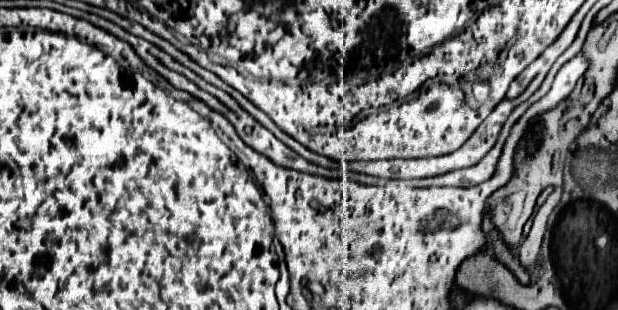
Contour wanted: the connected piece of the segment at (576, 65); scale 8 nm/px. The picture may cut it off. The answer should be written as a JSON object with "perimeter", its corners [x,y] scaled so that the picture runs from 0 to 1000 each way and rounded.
{"perimeter":[[[930,181],[924,187],[917,206],[908,213],[908,226],[901,232],[898,258],[895,258],[895,277],[892,290],[862,342],[862,355],[856,361],[882,361],[882,355],[892,355],[898,348],[911,316],[917,316],[924,303],[924,290],[930,284],[930,265],[943,245],[943,232],[950,226],[950,194],[943,181]]]}

